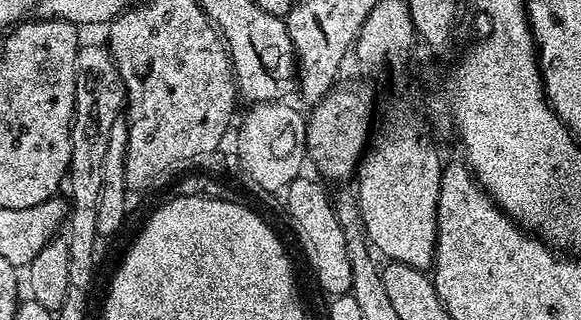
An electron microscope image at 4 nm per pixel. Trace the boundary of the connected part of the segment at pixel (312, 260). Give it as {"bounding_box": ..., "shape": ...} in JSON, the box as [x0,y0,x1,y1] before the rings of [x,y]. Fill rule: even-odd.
{"bounding_box":[283,177,352,297],"shape":[[[298,177],[291,181],[283,191],[285,211],[289,214],[289,223],[297,234],[297,243],[317,278],[317,283],[326,291],[326,296],[336,297],[352,292],[351,257],[347,255],[347,237],[343,225],[339,225],[334,200],[325,192],[326,184],[316,178]],[[321,182],[321,183],[316,183]]]}

